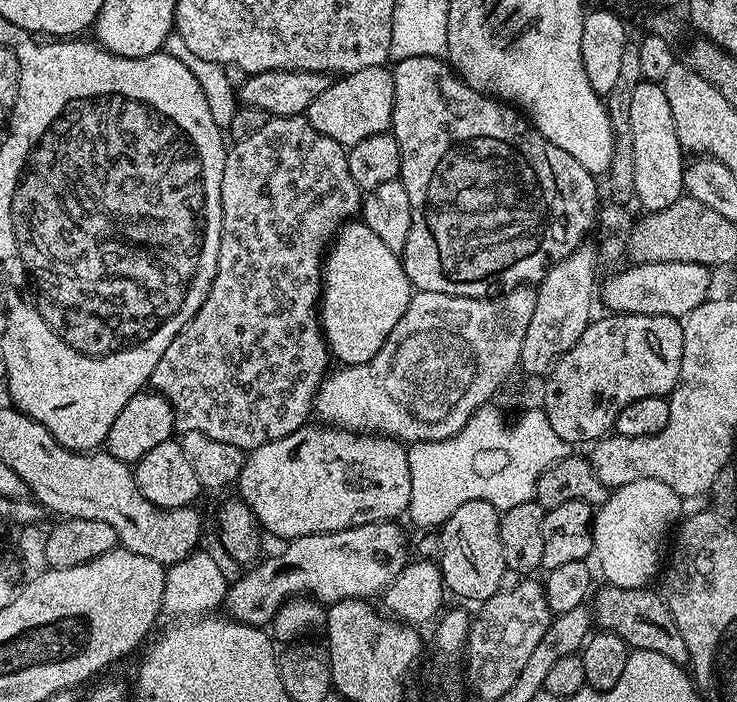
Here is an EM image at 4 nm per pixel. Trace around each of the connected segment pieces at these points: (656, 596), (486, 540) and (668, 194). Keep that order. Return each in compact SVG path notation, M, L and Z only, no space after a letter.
M613 584L597 587L590 600L590 609L595 623L603 631L618 634L632 650L650 650L670 658L670 662L684 666L688 662L686 642L682 642L682 633L674 626L674 618L668 609L663 595L659 591L651 592L651 587L619 588Z
M485 500L462 502L458 510L447 513L438 533L441 538L438 563L444 576L444 587L451 595L453 592L464 600L483 602L500 591L505 567L500 537L500 512L497 508Z
M641 80L639 86L634 89L630 106L630 126L634 138L634 186L632 191L635 199L637 201L640 199L641 206L648 212L666 210L666 206L670 206L670 202L678 202L678 198L685 195L686 153L678 142L678 130L674 130L674 114L670 110L669 100L666 99L663 83Z

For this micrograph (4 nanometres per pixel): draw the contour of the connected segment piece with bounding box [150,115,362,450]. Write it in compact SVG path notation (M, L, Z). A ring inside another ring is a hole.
M307 115L273 116L268 119L266 126L262 126L262 130L256 131L251 138L235 141L227 149L222 170L222 238L218 250L216 277L212 279L208 296L202 302L198 314L194 314L194 318L186 322L174 342L166 346L162 358L158 358L158 366L154 366L150 381L151 387L170 402L174 410L177 433L201 432L210 438L218 438L218 442L230 442L239 448L251 450L262 446L268 440L286 438L309 423L308 415L313 415L316 391L320 389L320 383L330 371L328 341L324 338L322 320L317 308L322 296L322 257L333 243L336 233L361 211L361 203L362 189L350 176L345 145L334 142L334 138L326 138L326 134L320 134L310 124Z

